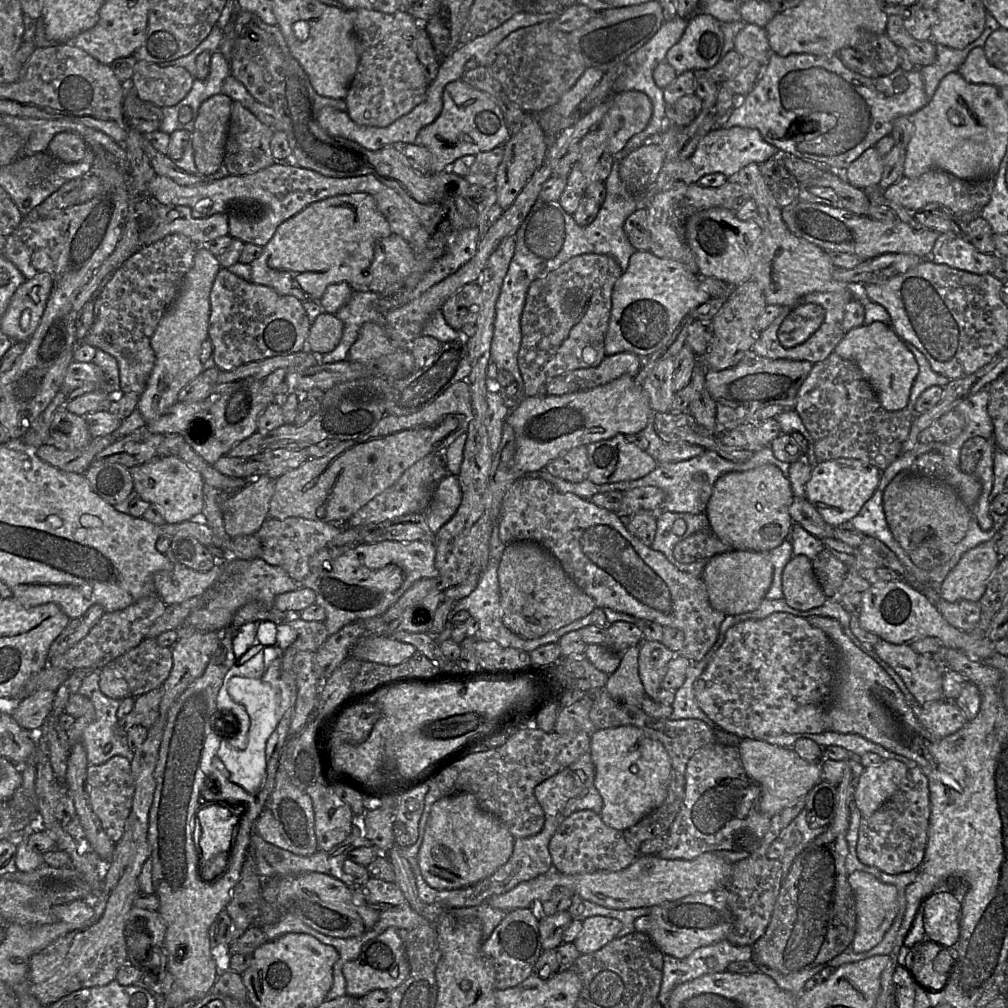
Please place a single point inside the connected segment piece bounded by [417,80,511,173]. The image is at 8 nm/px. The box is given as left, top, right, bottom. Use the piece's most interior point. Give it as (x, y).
(470, 122)

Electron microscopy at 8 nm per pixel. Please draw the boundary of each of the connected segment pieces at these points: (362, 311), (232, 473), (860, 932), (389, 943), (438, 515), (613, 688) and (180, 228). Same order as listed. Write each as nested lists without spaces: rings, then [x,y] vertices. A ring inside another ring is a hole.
[[[353,291],[348,303],[342,306],[337,312],[336,317],[343,323],[343,334],[337,347],[320,357],[320,362],[323,364],[331,364],[342,362],[348,359],[349,350],[358,337],[358,333],[362,325],[366,322],[376,322],[379,315],[385,313],[377,312],[377,301],[380,294],[370,291]]]
[[[276,449],[248,457],[220,457],[212,466],[220,473],[230,477],[254,479],[268,476],[274,480],[284,473],[298,468],[309,458],[306,449]]]
[[[855,871],[848,882],[856,901],[856,932],[851,944],[855,953],[866,952],[877,946],[892,925],[898,911],[898,891],[894,885],[886,884],[872,874]]]
[[[389,927],[377,937],[366,942],[357,959],[344,964],[342,970],[346,980],[347,995],[361,997],[376,989],[390,991],[408,978],[410,966],[406,957],[405,942],[398,930],[398,928]]]
[[[447,474],[437,484],[425,513],[430,530],[436,534],[455,515],[462,500],[458,477]]]
[[[639,645],[629,647],[620,657],[620,664],[609,675],[605,688],[613,699],[640,707],[646,695],[638,670]]]
[[[154,202],[153,222],[141,232],[139,247],[148,246],[172,234],[184,235],[202,245],[218,237],[229,236],[228,233],[228,220],[223,214],[194,218],[187,206]]]

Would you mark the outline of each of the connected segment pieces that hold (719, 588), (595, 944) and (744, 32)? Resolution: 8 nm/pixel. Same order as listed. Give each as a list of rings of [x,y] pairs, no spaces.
[[[729,550],[711,557],[702,574],[710,605],[728,615],[751,612],[766,599],[773,579],[773,566],[768,553],[750,550]]]
[[[589,917],[583,921],[583,929],[573,942],[581,954],[591,954],[614,940],[622,928],[622,922],[617,919]]]
[[[747,23],[735,38],[735,50],[741,57],[751,57],[761,63],[768,63],[771,53],[769,41],[764,27]]]

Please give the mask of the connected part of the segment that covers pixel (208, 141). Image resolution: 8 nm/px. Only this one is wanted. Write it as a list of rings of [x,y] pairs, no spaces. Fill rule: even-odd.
[[[220,93],[199,107],[191,132],[191,144],[198,174],[215,173],[223,164],[233,100]]]

